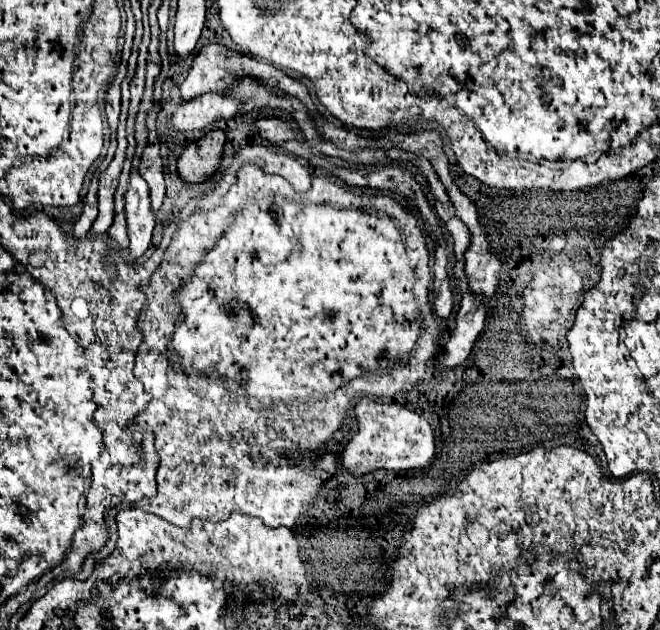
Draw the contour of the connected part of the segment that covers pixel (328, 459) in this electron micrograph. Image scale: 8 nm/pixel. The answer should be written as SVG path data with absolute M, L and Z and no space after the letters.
M360 399L354 407L358 417L358 433L350 439L344 453L338 457L334 453L322 455L316 465L330 475L336 471L336 467L344 467L352 475L366 475L374 469L392 469L392 471L408 471L408 469L424 469L432 463L436 445L434 445L434 433L424 417L418 413L406 409L398 403L380 403L374 399Z

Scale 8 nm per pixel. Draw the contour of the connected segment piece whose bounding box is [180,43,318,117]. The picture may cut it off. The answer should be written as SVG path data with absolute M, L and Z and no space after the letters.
M222 43L204 45L204 47L196 53L194 63L192 63L192 67L190 67L190 71L188 71L188 77L186 77L184 83L180 85L180 95L182 95L184 101L190 101L192 97L198 97L198 95L208 93L208 91L226 91L226 89L234 83L234 79L240 79L242 75L254 75L254 77L266 81L268 85L278 87L280 91L286 91L286 93L296 95L300 101L304 101L304 105L310 109L310 113L312 113L314 117L318 117L318 109L316 109L316 105L314 105L312 97L310 97L310 91L308 91L308 87L306 87L304 83L300 83L298 79L288 77L284 71L280 71L280 69L276 69L276 67L266 67L266 63L254 61L254 59L250 59L248 55L242 55L242 53L238 53L238 51L232 51L232 49L224 47Z

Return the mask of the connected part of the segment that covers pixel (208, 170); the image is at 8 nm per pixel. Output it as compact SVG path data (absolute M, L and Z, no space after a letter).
M222 129L208 131L204 137L186 145L178 159L178 173L188 183L200 183L216 171L222 157L226 135Z

